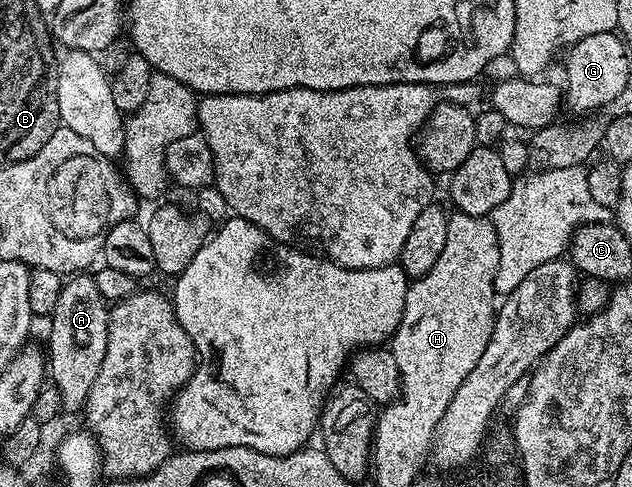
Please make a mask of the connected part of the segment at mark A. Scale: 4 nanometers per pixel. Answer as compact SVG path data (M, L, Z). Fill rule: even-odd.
M76 273L62 285L59 300L49 318L51 330L47 347L47 372L50 381L55 382L53 388L65 414L80 413L84 409L106 356L108 307L98 292L96 279L92 275L85 275L89 274Z

